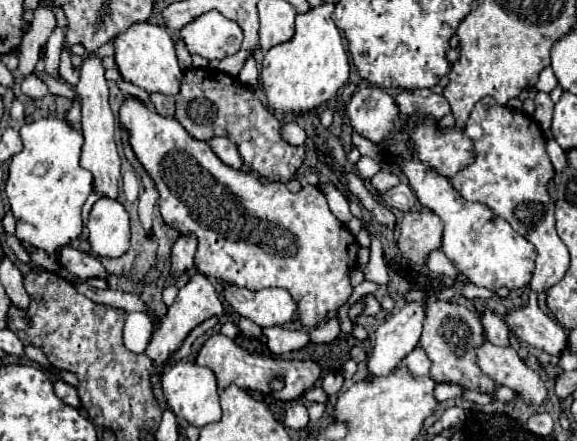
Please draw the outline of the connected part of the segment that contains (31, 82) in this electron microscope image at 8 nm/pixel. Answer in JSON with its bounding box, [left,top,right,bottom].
[22,75,48,99]

